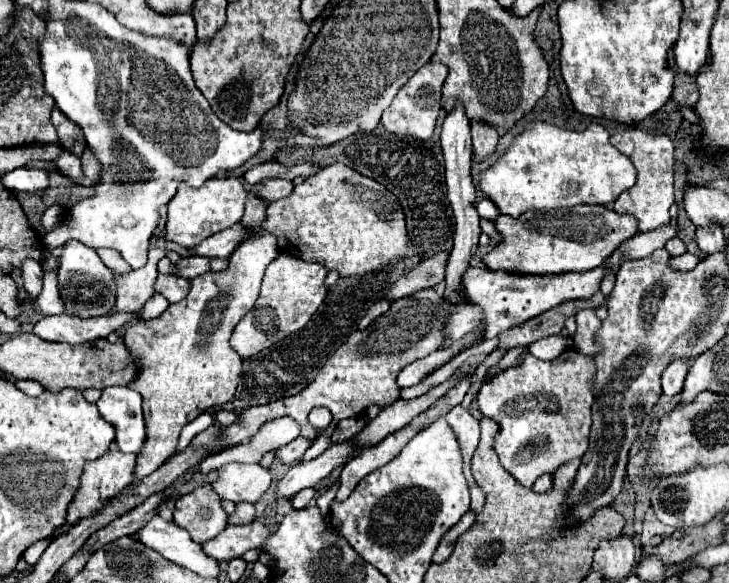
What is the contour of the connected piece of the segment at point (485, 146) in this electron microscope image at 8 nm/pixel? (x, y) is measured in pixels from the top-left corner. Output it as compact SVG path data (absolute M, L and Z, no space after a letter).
M474 120L472 122L472 142L474 142L474 156L476 160L484 160L490 152L494 152L498 144L498 128L490 126L488 122Z

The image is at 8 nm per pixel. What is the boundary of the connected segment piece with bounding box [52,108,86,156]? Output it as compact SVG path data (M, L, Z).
M58 108L52 110L52 124L58 130L58 138L62 146L66 146L66 150L70 150L76 156L80 156L86 150L86 140L82 130L74 126L74 122L70 122Z

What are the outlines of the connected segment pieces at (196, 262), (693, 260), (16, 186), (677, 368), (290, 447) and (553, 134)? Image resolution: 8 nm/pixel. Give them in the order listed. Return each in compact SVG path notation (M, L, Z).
M190 256L190 258L180 258L180 262L176 262L176 276L178 278L186 278L186 280L192 280L204 272L208 272L208 258L202 258L202 256Z
M686 252L686 254L682 254L682 256L674 256L674 258L670 260L670 266L672 266L674 270L694 270L698 262L700 262L698 256Z
M16 168L2 176L1 182L10 192L34 192L48 186L48 174L44 170Z
M678 358L678 360L670 362L670 366L662 372L662 390L664 390L664 394L674 396L674 394L682 392L686 372L688 372L688 360Z
M298 436L298 438L292 440L290 444L278 448L278 450L276 450L276 458L278 458L280 462L284 462L284 464L294 464L294 462L298 462L298 460L302 458L302 454L310 448L310 444L312 444L312 440Z
M534 120L524 126L522 134L514 136L490 168L480 172L478 186L496 204L500 214L518 218L526 210L610 204L634 182L634 164L610 144L610 134L600 124L590 124L584 132L576 132Z

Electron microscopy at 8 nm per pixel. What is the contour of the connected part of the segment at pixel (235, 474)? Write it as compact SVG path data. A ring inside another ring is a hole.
M230 462L216 470L218 478L212 482L214 492L232 502L256 502L270 486L272 478L260 464Z

